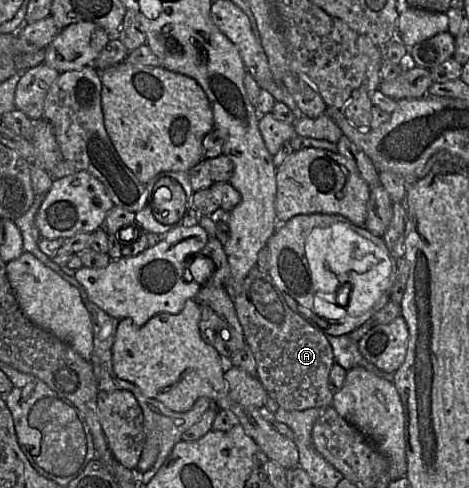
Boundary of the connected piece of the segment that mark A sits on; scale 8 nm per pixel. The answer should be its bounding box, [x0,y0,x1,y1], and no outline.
[233,267,335,410]

